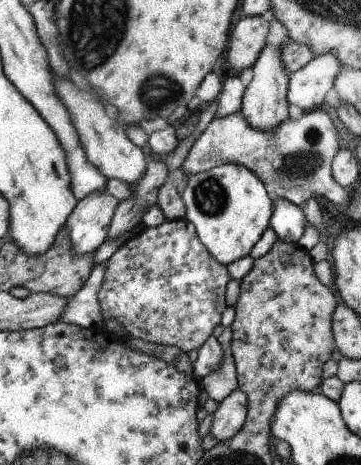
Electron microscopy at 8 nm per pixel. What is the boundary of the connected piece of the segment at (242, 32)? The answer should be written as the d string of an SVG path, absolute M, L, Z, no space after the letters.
M242 16L242 20L239 19L227 50L227 58L235 71L251 68L257 61L266 46L269 26L270 23L263 16Z

